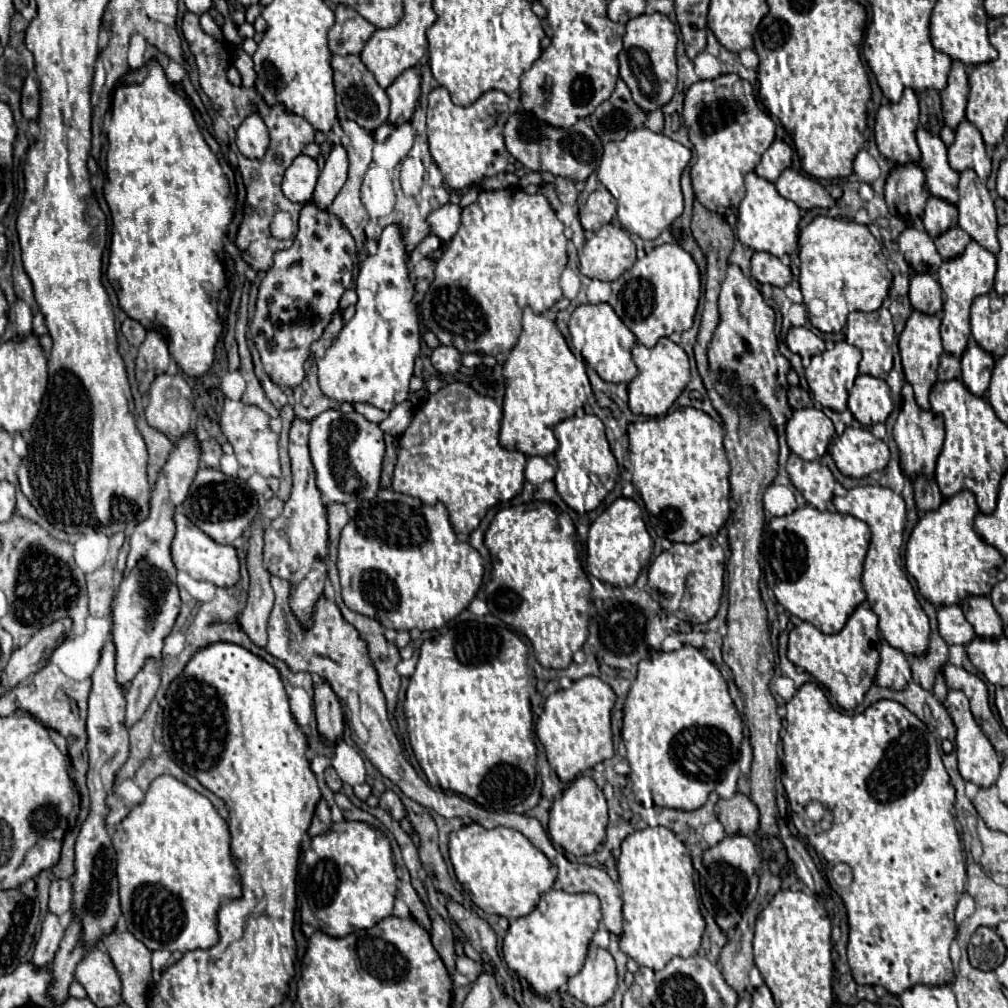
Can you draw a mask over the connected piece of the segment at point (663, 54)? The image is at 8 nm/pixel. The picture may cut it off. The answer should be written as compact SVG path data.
M643 13L629 19L627 33L623 37L623 51L619 53L619 75L633 93L633 101L643 111L653 111L669 103L677 87L677 65L675 65L677 33L675 25L663 13Z

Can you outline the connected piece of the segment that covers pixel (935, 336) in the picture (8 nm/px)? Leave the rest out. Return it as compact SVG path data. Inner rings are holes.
M913 309L913 313L909 315L905 329L899 337L899 351L901 351L903 369L905 369L905 379L913 385L915 399L917 399L919 407L923 407L923 409L929 409L929 391L931 391L931 385L937 381L939 357L943 353L939 325L941 325L941 319L937 315L929 315L929 313Z

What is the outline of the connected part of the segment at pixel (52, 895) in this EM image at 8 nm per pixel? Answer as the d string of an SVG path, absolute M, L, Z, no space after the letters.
M57 879L51 883L49 889L49 911L61 917L71 909L73 893L71 893L71 881L69 879Z

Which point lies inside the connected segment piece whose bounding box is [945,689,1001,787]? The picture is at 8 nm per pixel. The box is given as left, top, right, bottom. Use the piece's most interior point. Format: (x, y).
(978, 762)

